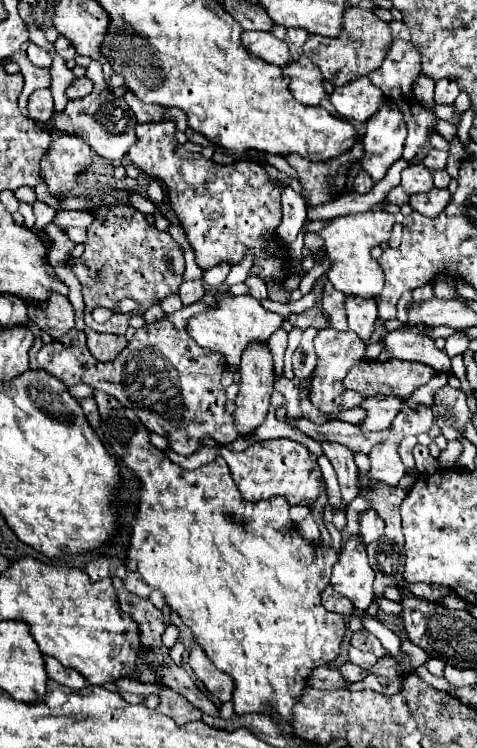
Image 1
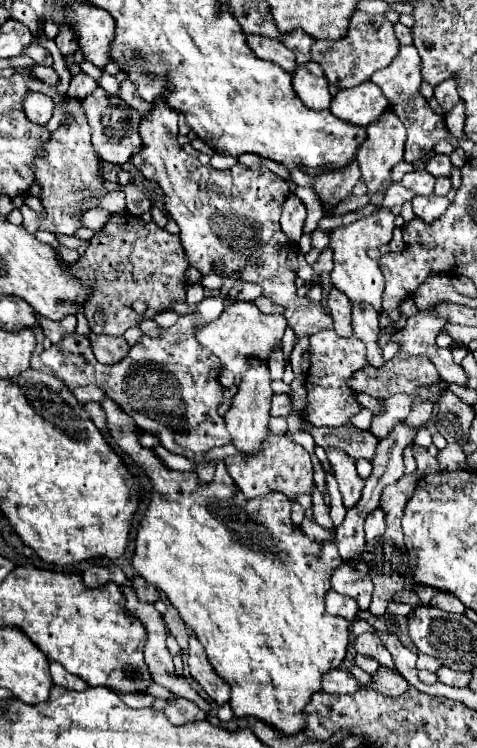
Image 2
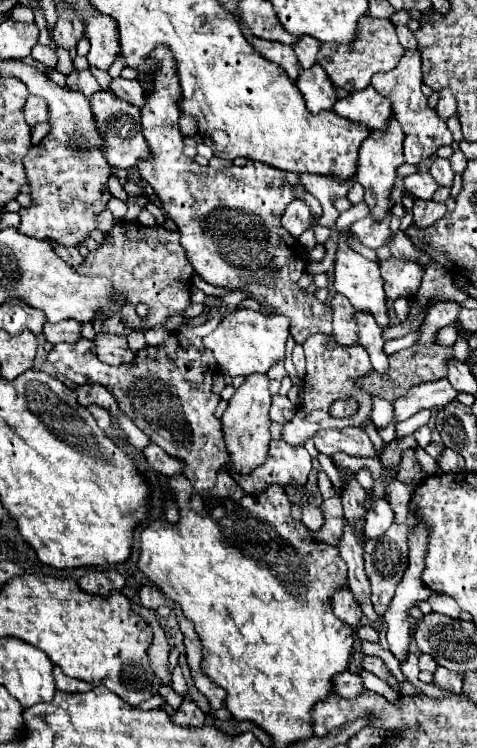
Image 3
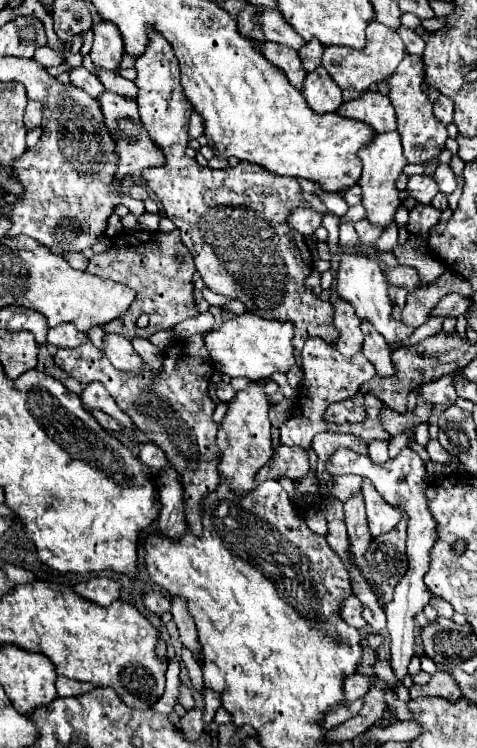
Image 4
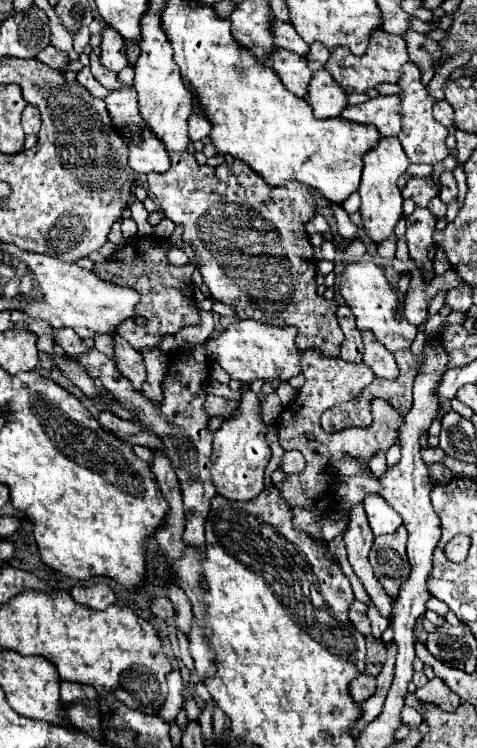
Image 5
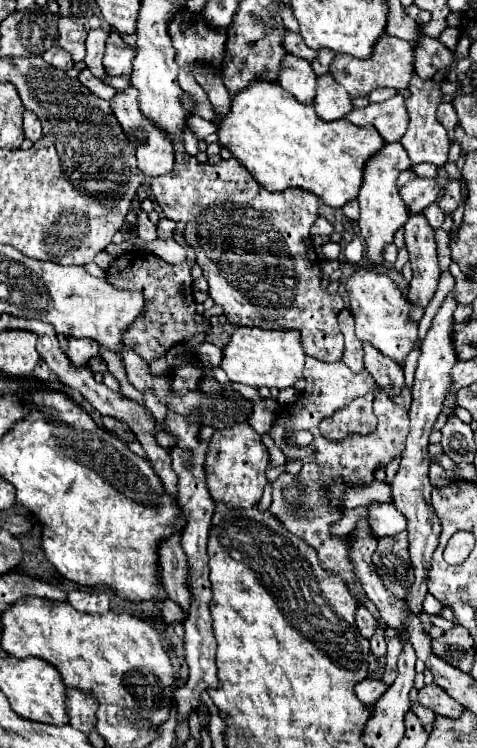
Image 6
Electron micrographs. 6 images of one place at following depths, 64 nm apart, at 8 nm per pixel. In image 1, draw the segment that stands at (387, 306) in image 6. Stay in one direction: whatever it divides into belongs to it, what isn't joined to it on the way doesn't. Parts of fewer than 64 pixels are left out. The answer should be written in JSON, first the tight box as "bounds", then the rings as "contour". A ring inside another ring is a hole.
{"bounds":[320,212,394,300],"contour":[[[364,212],[364,214],[334,218],[332,224],[320,232],[332,262],[332,268],[328,270],[328,280],[334,284],[336,290],[358,298],[376,300],[380,296],[384,286],[384,272],[380,264],[370,256],[370,250],[390,240],[392,226],[394,226],[394,214],[390,212]]]}

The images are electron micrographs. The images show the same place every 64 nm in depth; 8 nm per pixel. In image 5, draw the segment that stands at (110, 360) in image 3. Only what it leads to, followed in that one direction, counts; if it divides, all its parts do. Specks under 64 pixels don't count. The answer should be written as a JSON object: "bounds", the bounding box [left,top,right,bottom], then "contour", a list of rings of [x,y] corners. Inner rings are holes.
{"bounds":[114,336,146,390],"contour":[[[116,336],[114,340],[114,352],[116,352],[116,368],[120,370],[120,374],[128,378],[136,390],[140,390],[142,384],[146,382],[146,368],[142,356],[132,352],[132,348],[128,348],[128,342],[122,340],[120,336]]]}

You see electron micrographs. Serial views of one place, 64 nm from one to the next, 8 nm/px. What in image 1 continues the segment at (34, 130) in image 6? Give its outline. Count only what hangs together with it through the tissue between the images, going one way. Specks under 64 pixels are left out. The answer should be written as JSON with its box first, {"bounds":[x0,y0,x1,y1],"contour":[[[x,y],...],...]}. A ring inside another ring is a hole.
{"bounds":[28,88,54,124],"contour":[[[44,88],[44,90],[32,92],[28,100],[28,116],[36,122],[48,124],[52,120],[52,112],[54,112],[54,102],[52,102],[50,90]]]}

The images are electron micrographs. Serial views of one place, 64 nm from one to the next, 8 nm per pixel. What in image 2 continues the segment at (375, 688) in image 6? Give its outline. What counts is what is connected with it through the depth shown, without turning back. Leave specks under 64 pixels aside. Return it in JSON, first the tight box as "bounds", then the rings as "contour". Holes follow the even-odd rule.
{"bounds":[322,670,360,694],"contour":[[[344,670],[326,672],[322,684],[324,684],[324,692],[330,692],[330,694],[354,694],[360,688],[356,678]]]}

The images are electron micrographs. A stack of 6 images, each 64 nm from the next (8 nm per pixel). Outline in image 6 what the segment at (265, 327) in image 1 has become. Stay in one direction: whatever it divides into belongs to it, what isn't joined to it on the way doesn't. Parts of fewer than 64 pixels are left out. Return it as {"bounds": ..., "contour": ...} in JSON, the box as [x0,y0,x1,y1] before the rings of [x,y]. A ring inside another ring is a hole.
{"bounds":[220,328,306,388],"contour":[[[236,328],[224,350],[220,368],[228,374],[230,382],[240,382],[252,388],[290,388],[302,378],[306,354],[302,350],[300,332],[296,330],[262,330],[262,328]]]}

